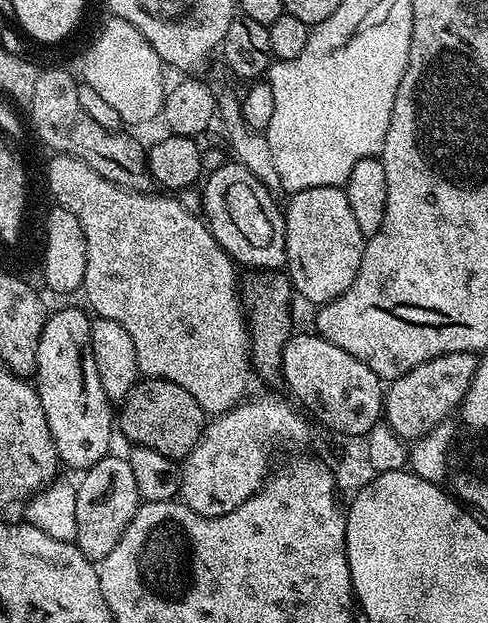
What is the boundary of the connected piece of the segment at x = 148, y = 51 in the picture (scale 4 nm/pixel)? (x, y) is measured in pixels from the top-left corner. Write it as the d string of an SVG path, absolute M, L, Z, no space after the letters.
M117 17L107 18L102 32L94 39L94 44L82 59L82 75L85 86L96 89L100 97L116 113L120 113L123 124L150 123L162 114L162 102L166 100L168 83L162 80L164 64L162 59L148 45L144 33L128 21Z

